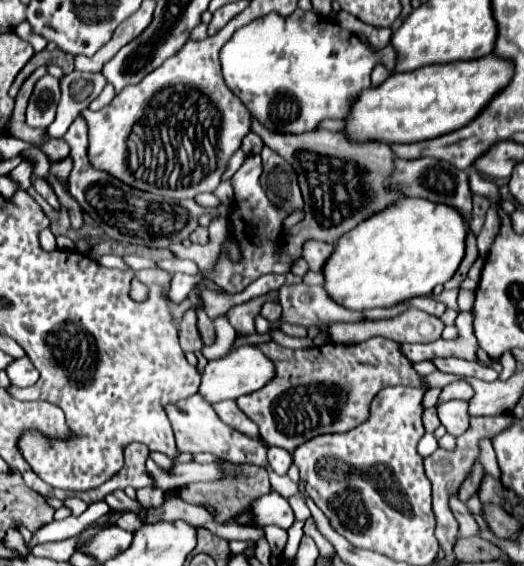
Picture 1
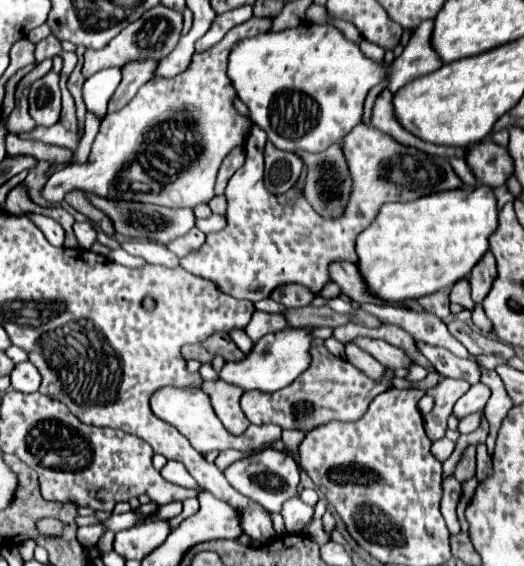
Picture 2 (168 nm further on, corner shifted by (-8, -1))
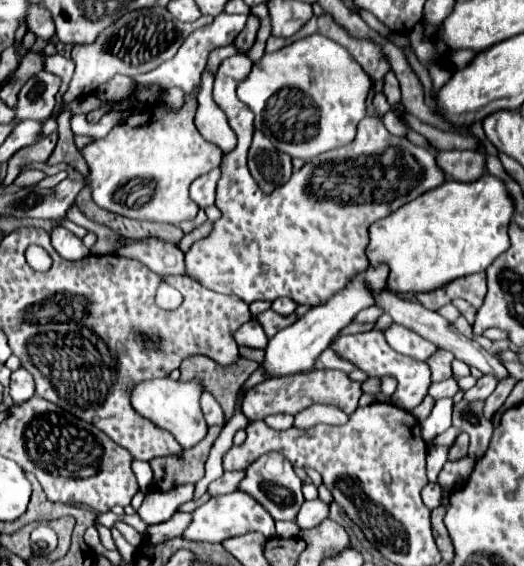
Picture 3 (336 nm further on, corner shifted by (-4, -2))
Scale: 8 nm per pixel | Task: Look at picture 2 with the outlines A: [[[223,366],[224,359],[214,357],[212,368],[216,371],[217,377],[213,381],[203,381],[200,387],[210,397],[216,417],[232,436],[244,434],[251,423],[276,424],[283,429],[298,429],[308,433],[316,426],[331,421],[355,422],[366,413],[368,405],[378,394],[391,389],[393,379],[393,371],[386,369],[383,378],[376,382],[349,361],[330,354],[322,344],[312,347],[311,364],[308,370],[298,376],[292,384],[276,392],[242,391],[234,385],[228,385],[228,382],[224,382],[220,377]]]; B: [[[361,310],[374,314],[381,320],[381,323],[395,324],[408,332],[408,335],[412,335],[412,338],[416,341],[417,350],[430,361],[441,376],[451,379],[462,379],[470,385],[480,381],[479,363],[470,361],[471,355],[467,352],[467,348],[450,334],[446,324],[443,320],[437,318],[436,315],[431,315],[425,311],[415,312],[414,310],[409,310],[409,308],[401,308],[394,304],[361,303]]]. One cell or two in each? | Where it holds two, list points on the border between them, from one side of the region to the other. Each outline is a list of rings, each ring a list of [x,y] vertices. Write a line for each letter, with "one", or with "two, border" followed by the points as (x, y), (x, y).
A: two, border (243, 391), (239, 397), (239, 405), (245, 417), (251, 422)
B: two, border (416, 341), (421, 340), (443, 346), (454, 354), (469, 359)

